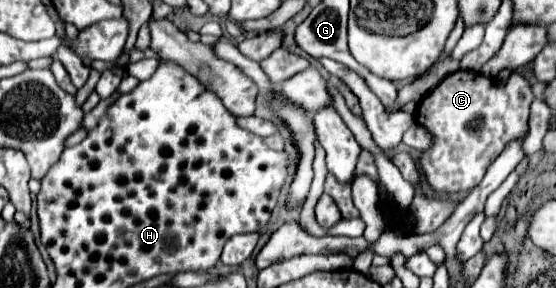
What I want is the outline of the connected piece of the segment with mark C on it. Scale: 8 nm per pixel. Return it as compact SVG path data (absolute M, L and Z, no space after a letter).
M454 71L426 99L418 103L416 123L432 135L430 149L422 151L418 165L428 185L440 195L472 191L490 163L510 141L528 135L528 111L534 99L530 83L516 71L506 83L476 71Z

